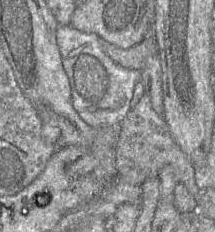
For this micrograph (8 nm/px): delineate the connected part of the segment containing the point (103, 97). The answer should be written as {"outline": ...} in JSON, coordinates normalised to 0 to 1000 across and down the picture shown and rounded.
{"outline":[[[330,103],[270,108],[260,172],[298,302],[316,328],[335,453],[409,539],[460,552],[553,539],[609,470],[605,435],[656,302],[535,272],[493,228],[470,159],[349,125]]]}

